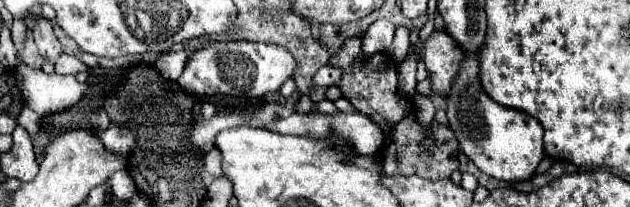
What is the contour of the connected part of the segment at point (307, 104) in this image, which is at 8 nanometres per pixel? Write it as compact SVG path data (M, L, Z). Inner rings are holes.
M301 95L295 102L295 112L307 114L315 109L315 103L311 100L309 95Z

